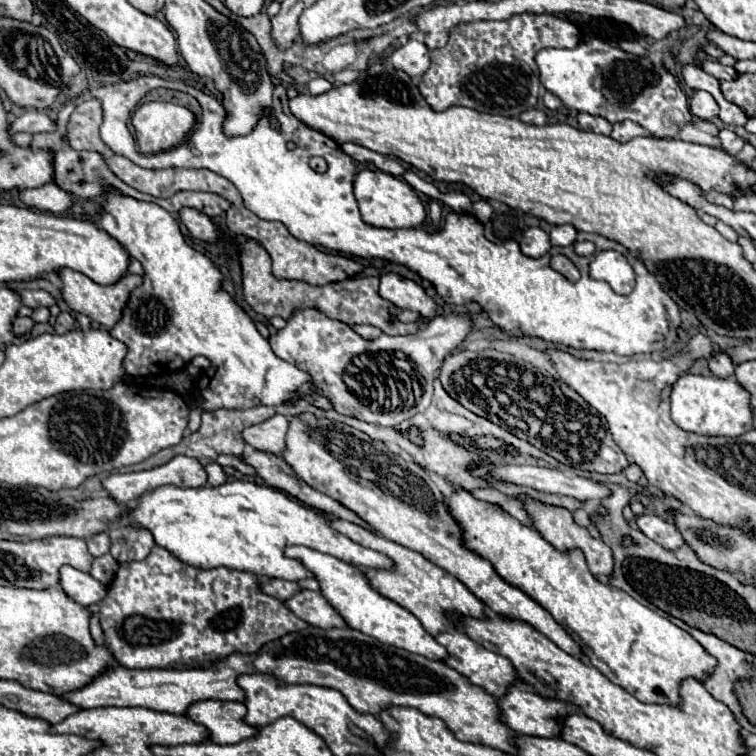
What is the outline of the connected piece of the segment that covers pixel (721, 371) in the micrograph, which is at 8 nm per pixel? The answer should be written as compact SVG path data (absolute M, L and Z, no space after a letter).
M718 353L718 355L714 355L714 359L716 359L716 361L708 361L708 365L710 365L710 369L712 369L714 375L726 377L726 375L732 375L732 373L734 373L734 365L732 365L732 361L728 359L728 355Z

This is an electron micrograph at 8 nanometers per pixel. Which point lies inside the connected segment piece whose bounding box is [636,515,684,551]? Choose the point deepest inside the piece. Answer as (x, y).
(664, 533)

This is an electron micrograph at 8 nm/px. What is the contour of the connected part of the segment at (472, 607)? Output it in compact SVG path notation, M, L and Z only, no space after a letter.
M332 517L332 519L328 519L328 523L332 523L332 529L346 535L354 543L360 543L362 547L384 553L394 561L392 569L364 569L364 575L368 575L368 583L372 583L372 587L376 587L376 591L380 591L382 595L388 595L388 599L392 599L394 603L400 603L400 607L412 611L412 615L416 615L416 619L420 619L422 627L430 635L438 635L438 631L454 629L454 623L446 619L448 611L458 611L462 615L472 615L472 617L486 617L484 603L478 597L474 597L466 585L462 585L454 575L450 575L444 569L430 563L420 553L416 553L408 547L402 547L390 539L384 539L384 537L376 535L374 531L354 525L350 521Z

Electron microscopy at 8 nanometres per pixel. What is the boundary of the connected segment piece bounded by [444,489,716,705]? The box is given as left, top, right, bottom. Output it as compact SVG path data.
M454 489L444 497L444 503L462 529L464 547L490 561L506 583L518 587L542 605L580 645L588 661L636 699L676 705L680 701L680 679L692 677L702 681L716 667L716 659L708 655L692 635L618 587L598 581L588 571L580 549L558 551L534 527L512 519L512 515L494 503L476 499L466 489Z

